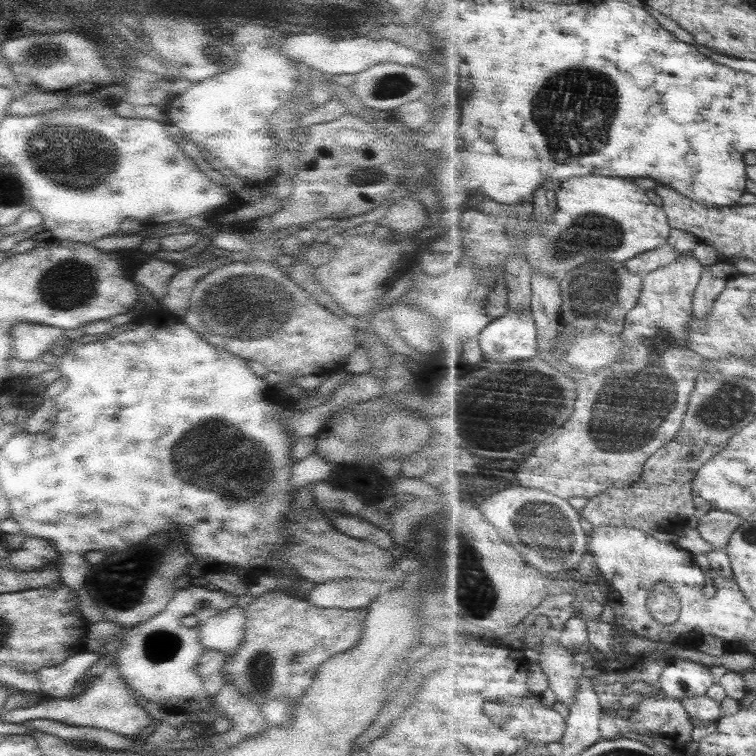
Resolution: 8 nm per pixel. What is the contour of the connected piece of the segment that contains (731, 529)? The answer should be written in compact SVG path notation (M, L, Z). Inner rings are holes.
M712 508L700 517L698 529L703 538L712 544L716 550L727 550L731 538L743 522L743 518L733 512Z

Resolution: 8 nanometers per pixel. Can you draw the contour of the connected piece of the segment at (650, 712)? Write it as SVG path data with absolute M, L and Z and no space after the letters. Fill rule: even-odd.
M658 687L658 691L653 696L645 694L642 694L641 697L633 696L630 703L635 706L629 716L634 732L642 734L646 738L651 738L651 740L666 742L669 747L677 752L681 750L688 751L692 747L694 743L694 738L692 738L694 734L692 732L697 726L682 700L667 695Z

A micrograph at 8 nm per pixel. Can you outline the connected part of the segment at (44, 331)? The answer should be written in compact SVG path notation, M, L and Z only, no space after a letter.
M18 322L14 324L15 357L24 362L40 360L44 352L50 352L62 339L63 330L58 326Z

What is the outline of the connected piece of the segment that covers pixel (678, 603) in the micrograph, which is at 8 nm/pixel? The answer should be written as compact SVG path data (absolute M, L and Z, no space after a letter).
M658 584L651 592L648 608L658 622L669 626L682 616L683 600L668 584Z

